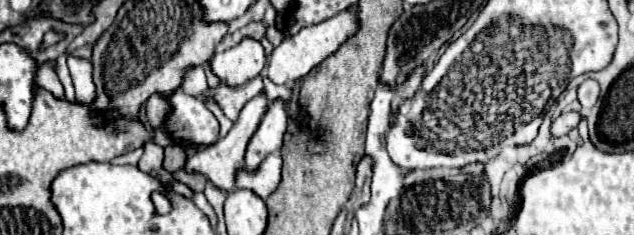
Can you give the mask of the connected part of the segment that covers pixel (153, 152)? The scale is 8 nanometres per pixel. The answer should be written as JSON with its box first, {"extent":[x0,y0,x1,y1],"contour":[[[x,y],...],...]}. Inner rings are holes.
{"extent":[139,141,163,173],"contour":[[[149,141],[147,151],[143,153],[143,157],[139,161],[139,169],[145,173],[151,173],[153,169],[161,169],[161,163],[163,163],[163,147]]]}

